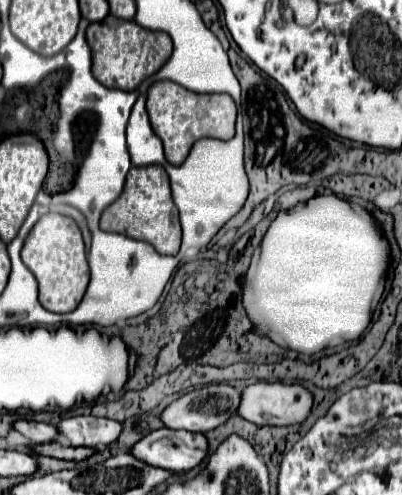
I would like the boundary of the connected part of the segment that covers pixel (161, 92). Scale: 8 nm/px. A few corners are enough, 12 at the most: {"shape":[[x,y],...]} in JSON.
{"shape":[[175,82],[147,92],[165,158],[181,164],[199,138],[231,140],[229,94],[195,94]]}

